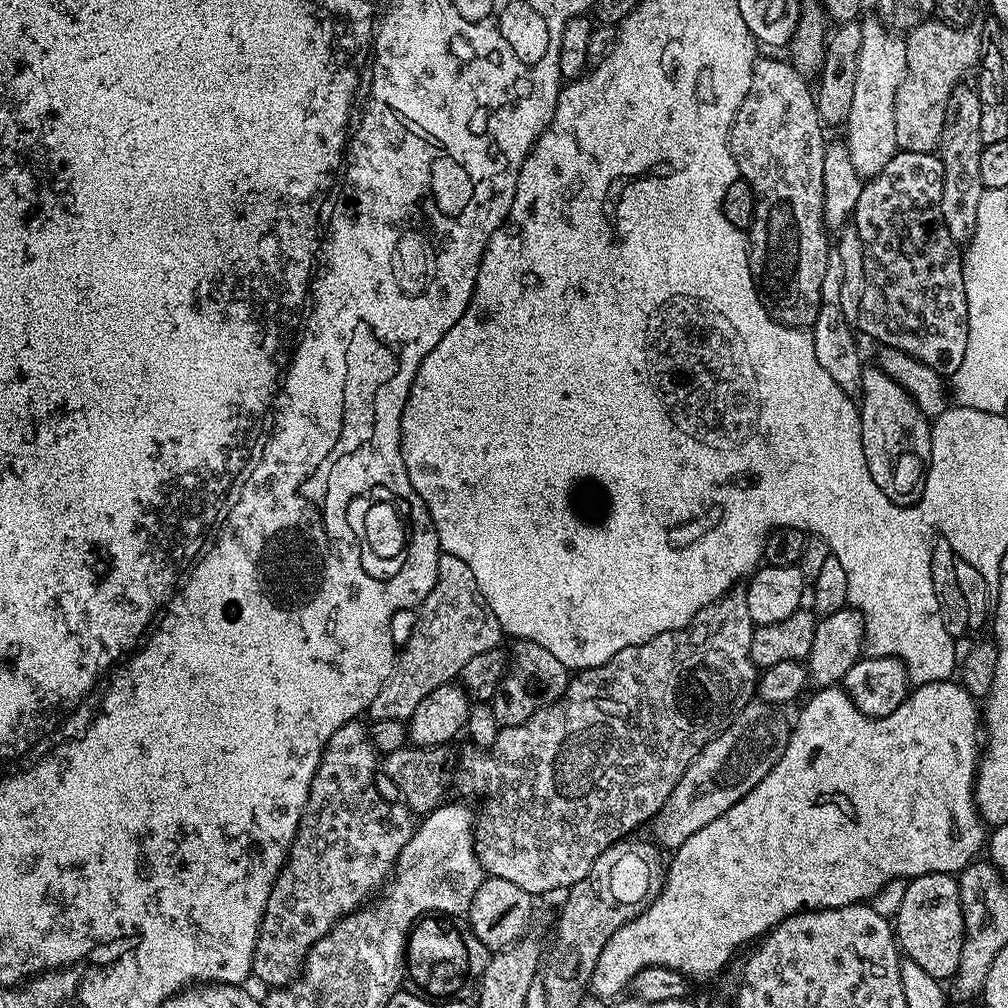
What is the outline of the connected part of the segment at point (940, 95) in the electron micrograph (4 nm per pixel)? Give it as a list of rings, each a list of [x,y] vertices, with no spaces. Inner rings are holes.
[[[929,18],[906,32],[908,78],[898,86],[898,94],[894,94],[894,130],[899,151],[935,153],[939,149],[942,122],[946,122],[946,102],[950,102],[950,94],[958,82],[963,81],[960,79],[980,61],[980,44],[973,30],[970,26],[953,28],[939,18]],[[924,60],[932,67],[925,72]]]

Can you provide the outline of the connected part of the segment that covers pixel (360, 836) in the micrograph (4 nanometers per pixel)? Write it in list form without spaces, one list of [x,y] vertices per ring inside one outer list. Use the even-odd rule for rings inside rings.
[[[359,719],[347,720],[342,726],[338,726],[338,730],[334,730],[334,734],[330,734],[330,742],[326,742],[322,758],[318,762],[318,770],[314,774],[314,778],[310,782],[310,794],[308,801],[304,807],[304,813],[300,819],[300,825],[296,831],[294,842],[288,851],[288,857],[284,859],[282,870],[278,874],[278,878],[274,882],[274,886],[270,890],[270,898],[266,902],[266,910],[262,914],[262,922],[258,930],[258,938],[254,946],[254,962],[252,963],[252,976],[260,979],[262,983],[268,984],[269,989],[283,988],[285,984],[289,984],[292,980],[300,975],[304,967],[304,959],[308,950],[314,946],[314,942],[318,942],[325,934],[332,929],[343,916],[349,916],[351,912],[356,911],[369,899],[368,895],[372,891],[379,889],[393,875],[396,867],[396,860],[402,854],[402,848],[410,842],[414,831],[414,813],[406,807],[405,804],[393,802],[382,798],[382,794],[378,794],[376,789],[376,769],[378,767],[378,753],[376,747],[372,745],[372,738],[367,727],[360,725]]]

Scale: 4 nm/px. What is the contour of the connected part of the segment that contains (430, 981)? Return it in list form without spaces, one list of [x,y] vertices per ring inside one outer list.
[[[429,914],[412,925],[406,949],[406,976],[417,984],[415,987],[425,997],[440,1002],[467,1000],[477,991],[480,976],[486,970],[489,959],[488,949],[472,933],[467,923],[443,914]]]

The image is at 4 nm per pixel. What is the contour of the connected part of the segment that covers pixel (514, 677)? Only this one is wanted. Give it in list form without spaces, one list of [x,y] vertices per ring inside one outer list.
[[[516,640],[510,648],[510,663],[504,673],[502,690],[495,692],[490,701],[494,718],[501,726],[509,728],[518,726],[530,719],[538,710],[553,704],[566,690],[570,679],[570,670],[550,654],[550,650],[538,646],[538,642]]]

